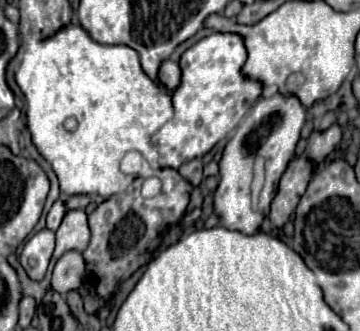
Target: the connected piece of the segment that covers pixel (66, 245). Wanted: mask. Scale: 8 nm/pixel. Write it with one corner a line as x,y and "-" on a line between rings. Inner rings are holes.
76,209
76,211
66,211
62,225
56,231
56,251
54,257
62,257
66,251
84,251
90,239
90,229
86,223
86,213

